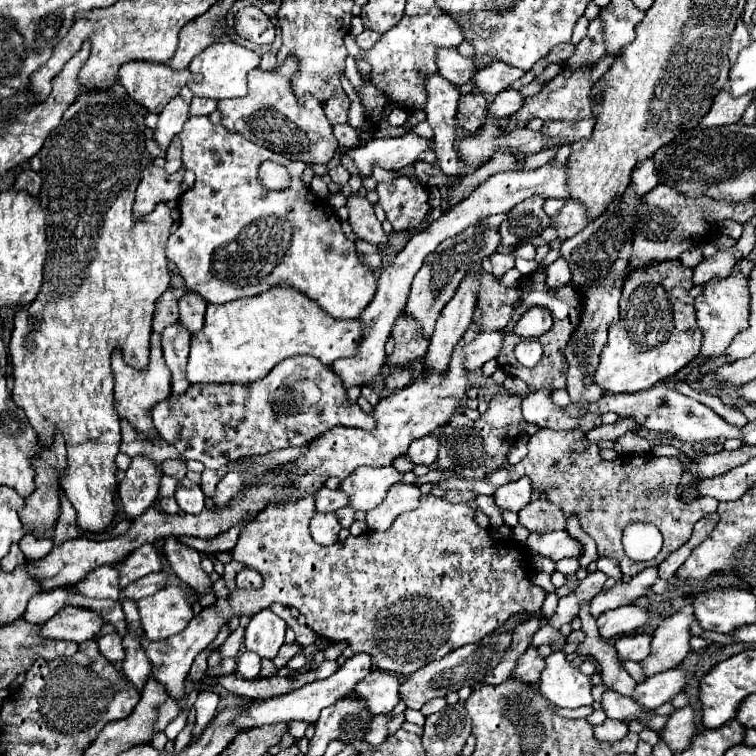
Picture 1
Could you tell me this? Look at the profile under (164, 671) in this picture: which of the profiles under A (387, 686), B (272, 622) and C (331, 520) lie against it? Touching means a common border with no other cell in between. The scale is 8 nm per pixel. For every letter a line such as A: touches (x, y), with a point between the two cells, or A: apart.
A: touches (389, 671)
B: touches (260, 610)
C: touches (313, 538)

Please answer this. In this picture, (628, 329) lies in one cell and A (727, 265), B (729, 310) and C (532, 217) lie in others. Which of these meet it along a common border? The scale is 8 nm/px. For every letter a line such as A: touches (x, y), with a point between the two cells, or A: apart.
A: touches (692, 278)
B: touches (700, 327)
C: apart

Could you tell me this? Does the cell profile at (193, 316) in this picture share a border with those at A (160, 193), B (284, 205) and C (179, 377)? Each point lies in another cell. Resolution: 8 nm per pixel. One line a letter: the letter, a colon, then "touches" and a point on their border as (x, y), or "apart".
A: apart
B: touches (198, 296)
C: touches (184, 329)

